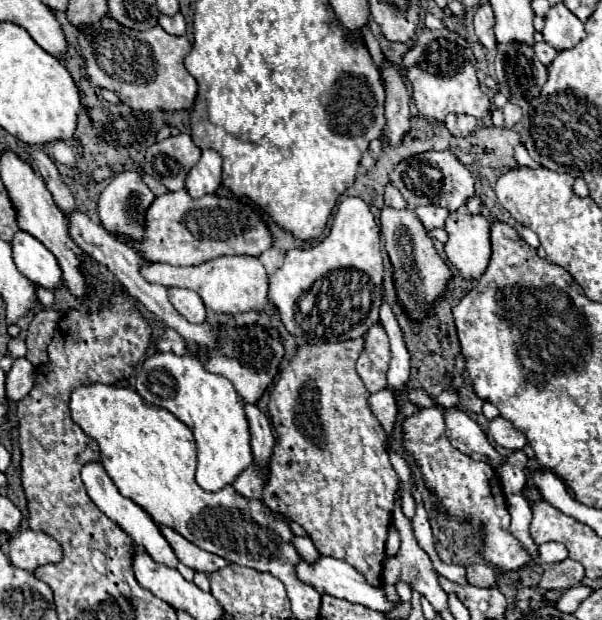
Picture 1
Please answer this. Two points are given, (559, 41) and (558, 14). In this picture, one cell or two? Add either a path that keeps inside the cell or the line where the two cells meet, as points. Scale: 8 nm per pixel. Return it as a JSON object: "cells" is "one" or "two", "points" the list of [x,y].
{"cells":"one","points":[[555,27]]}

